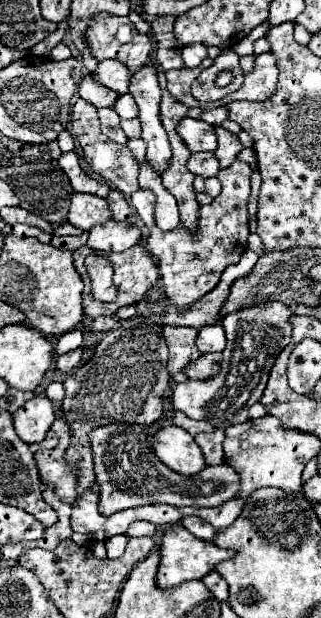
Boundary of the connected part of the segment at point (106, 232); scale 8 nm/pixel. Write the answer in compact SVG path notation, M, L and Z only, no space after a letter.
M109 221L105 225L95 225L89 229L89 241L87 245L97 251L125 251L131 245L137 245L141 241L141 231L133 223L119 223Z

